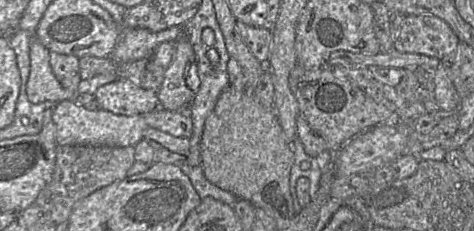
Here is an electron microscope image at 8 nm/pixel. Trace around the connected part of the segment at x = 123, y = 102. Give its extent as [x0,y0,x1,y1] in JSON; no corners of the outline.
[94,79,159,115]

